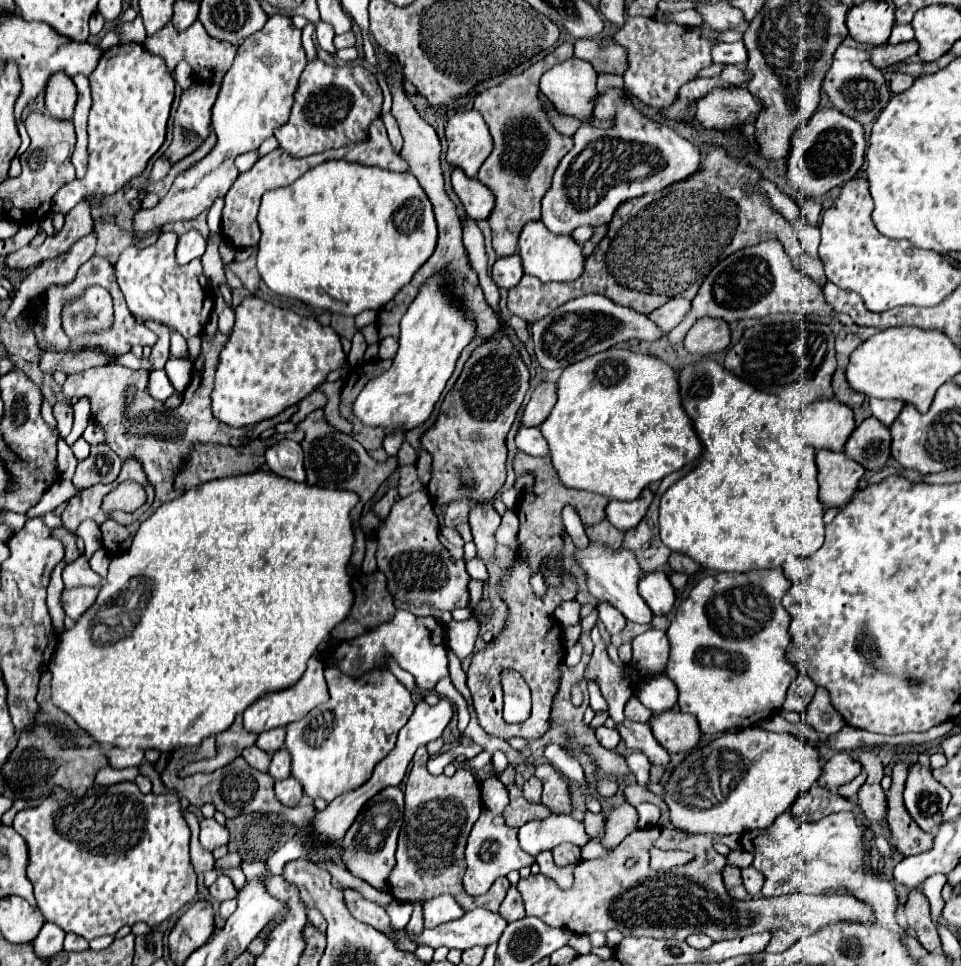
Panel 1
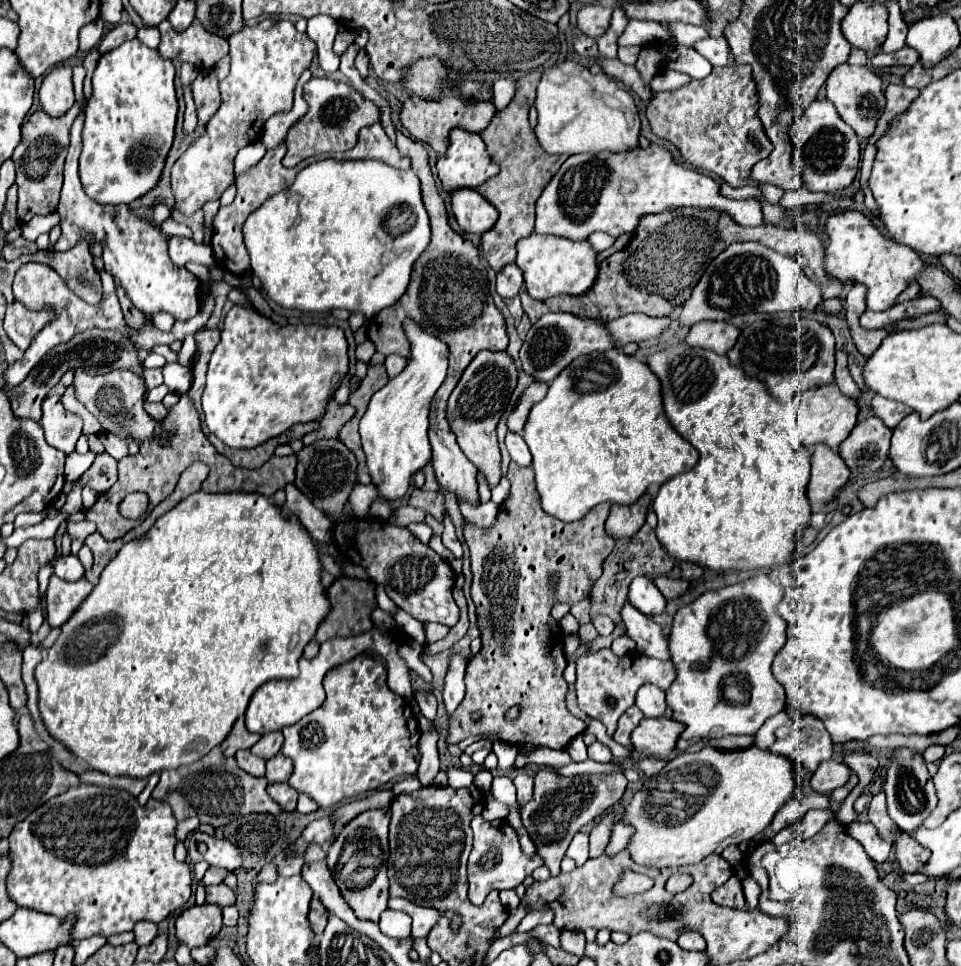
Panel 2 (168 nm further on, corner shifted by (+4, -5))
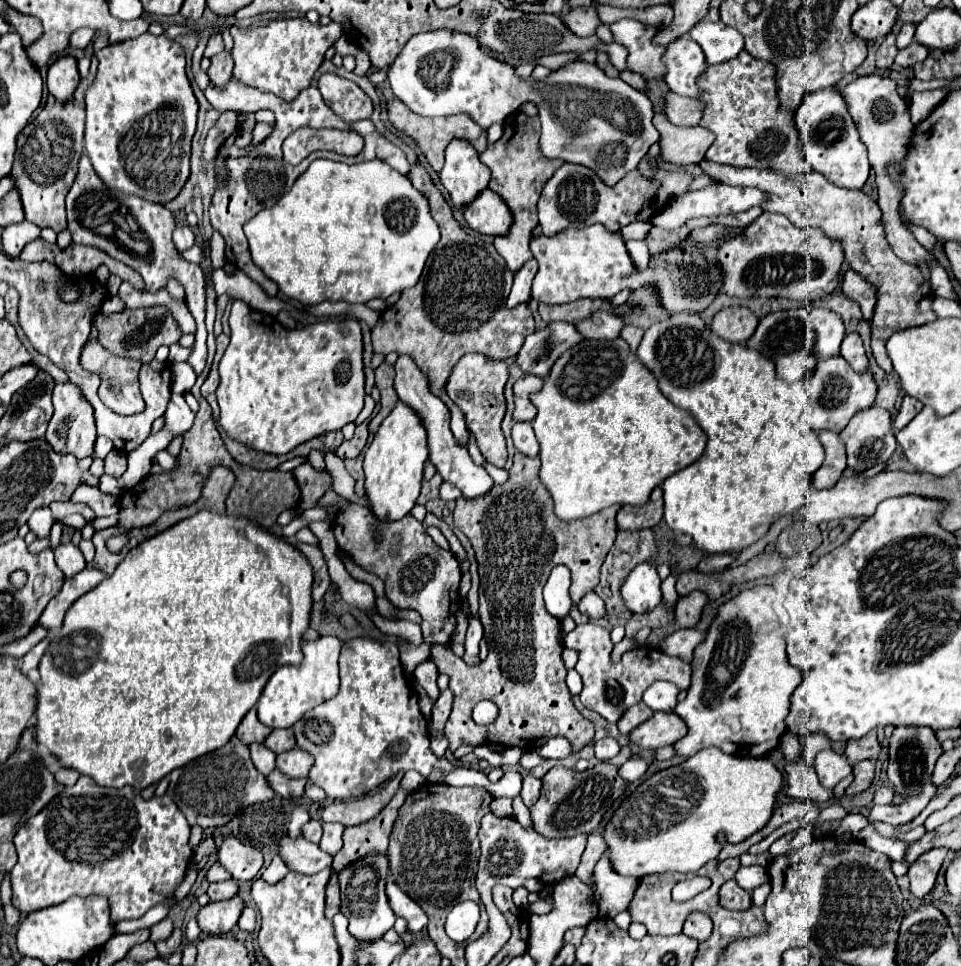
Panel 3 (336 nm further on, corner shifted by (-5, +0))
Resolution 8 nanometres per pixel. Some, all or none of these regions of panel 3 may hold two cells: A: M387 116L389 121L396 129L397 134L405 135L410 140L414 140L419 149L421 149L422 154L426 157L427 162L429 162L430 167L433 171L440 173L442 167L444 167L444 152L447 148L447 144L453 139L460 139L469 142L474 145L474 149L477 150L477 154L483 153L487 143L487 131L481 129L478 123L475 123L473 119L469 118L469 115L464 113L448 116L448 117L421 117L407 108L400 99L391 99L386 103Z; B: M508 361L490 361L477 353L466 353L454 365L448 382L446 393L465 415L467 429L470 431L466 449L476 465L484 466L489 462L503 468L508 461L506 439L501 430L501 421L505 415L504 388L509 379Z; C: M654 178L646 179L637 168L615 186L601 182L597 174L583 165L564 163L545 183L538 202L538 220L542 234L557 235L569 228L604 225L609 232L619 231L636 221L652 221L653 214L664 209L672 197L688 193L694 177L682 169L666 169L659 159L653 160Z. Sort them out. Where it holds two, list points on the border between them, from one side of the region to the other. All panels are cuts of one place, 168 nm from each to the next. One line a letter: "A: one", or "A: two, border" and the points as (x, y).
A: one
B: two, border (470, 431), (480, 454), (486, 461)
C: one

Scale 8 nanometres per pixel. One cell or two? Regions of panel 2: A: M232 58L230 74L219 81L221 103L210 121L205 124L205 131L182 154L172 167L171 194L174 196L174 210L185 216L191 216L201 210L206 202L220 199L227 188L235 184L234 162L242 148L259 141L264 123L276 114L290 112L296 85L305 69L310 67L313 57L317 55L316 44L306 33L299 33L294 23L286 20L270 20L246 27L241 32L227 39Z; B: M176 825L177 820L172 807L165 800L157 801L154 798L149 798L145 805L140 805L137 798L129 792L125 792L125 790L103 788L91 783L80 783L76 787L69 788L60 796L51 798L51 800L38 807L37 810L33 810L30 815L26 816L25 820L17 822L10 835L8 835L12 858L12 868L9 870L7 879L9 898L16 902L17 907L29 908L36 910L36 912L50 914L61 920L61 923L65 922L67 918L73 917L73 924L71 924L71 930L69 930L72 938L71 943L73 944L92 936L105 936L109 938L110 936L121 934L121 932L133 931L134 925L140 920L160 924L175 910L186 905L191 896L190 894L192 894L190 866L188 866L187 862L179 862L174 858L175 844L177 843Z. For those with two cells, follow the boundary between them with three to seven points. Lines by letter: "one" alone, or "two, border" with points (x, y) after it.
A: one
B: one

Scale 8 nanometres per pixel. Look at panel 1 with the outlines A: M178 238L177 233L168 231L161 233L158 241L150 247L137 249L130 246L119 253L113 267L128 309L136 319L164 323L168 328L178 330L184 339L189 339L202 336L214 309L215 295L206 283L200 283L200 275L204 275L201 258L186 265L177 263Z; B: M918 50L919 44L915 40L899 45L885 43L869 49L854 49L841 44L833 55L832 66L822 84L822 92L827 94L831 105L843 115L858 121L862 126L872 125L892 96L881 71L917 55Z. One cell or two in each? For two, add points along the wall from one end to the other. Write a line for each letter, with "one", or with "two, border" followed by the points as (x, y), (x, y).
A: one
B: two, border (868, 49), (871, 62), (881, 70)

